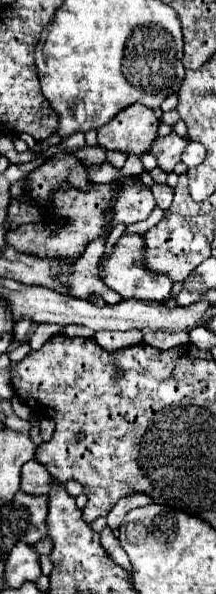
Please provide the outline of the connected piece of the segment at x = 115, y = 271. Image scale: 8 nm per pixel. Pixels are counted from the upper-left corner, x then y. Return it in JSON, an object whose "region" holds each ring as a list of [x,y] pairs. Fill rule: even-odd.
{"region":[[[124,234],[116,246],[114,252],[108,258],[102,258],[100,262],[100,278],[104,280],[104,284],[112,290],[116,290],[118,294],[122,294],[122,298],[138,298],[138,300],[148,300],[148,302],[164,302],[170,296],[170,288],[172,282],[166,276],[154,274],[144,266],[144,258],[142,258],[142,246],[144,240],[140,234]]]}

